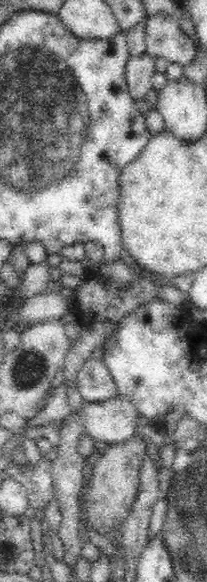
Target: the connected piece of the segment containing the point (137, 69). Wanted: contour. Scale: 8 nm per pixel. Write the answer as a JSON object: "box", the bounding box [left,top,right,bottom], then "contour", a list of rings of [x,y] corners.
{"box":[126,53,156,101],"contour":[[[144,53],[140,57],[130,57],[126,63],[126,83],[130,97],[134,101],[142,101],[152,89],[152,75],[156,73],[154,69],[154,57]]]}

